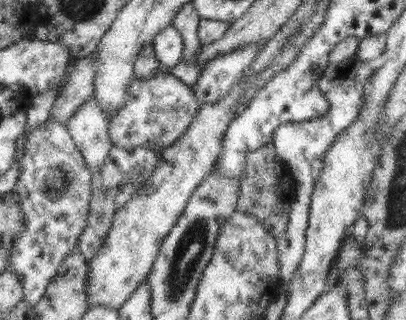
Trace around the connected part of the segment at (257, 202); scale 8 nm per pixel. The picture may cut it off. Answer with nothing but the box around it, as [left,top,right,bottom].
[236,144,295,237]

